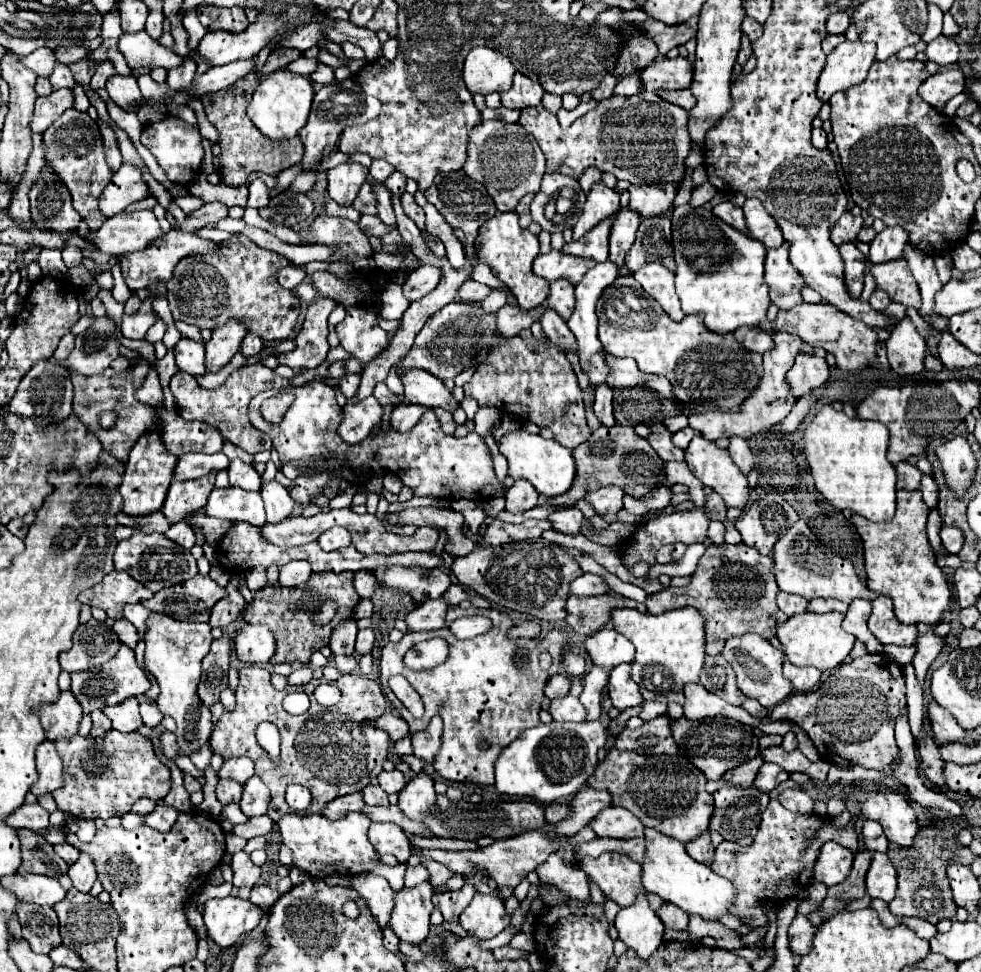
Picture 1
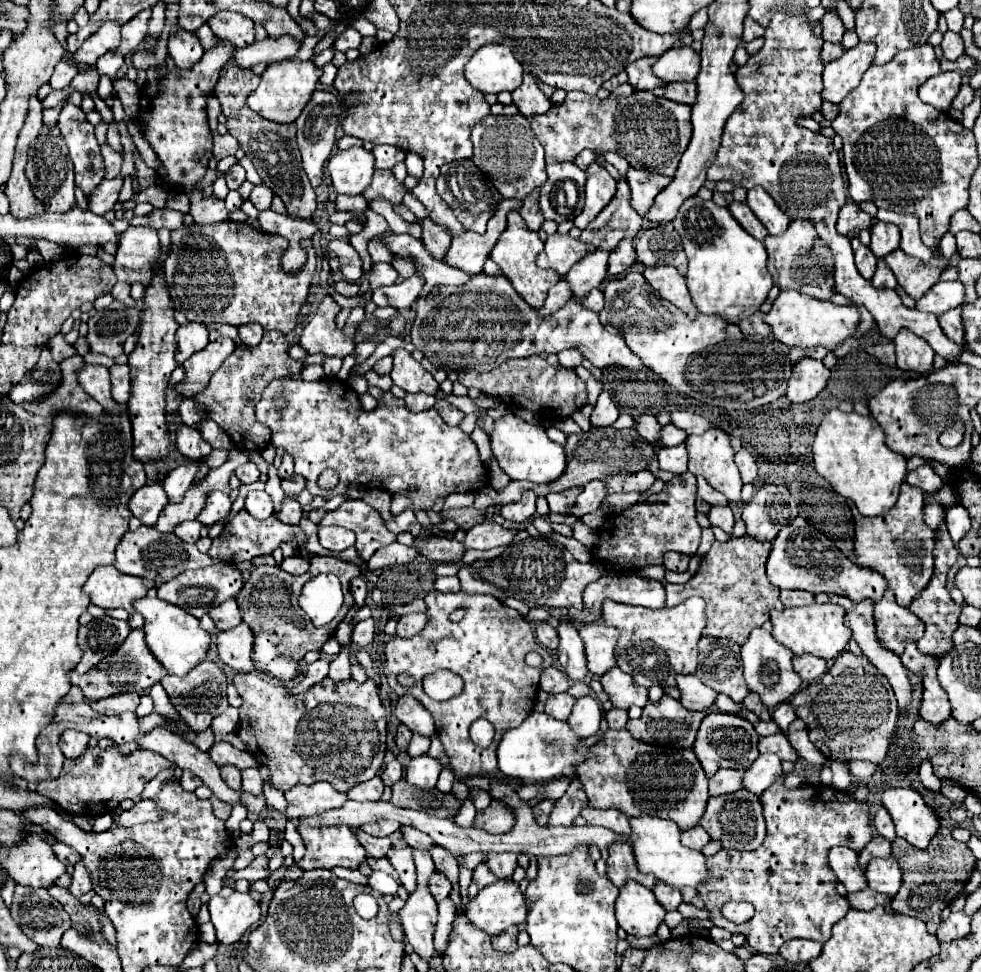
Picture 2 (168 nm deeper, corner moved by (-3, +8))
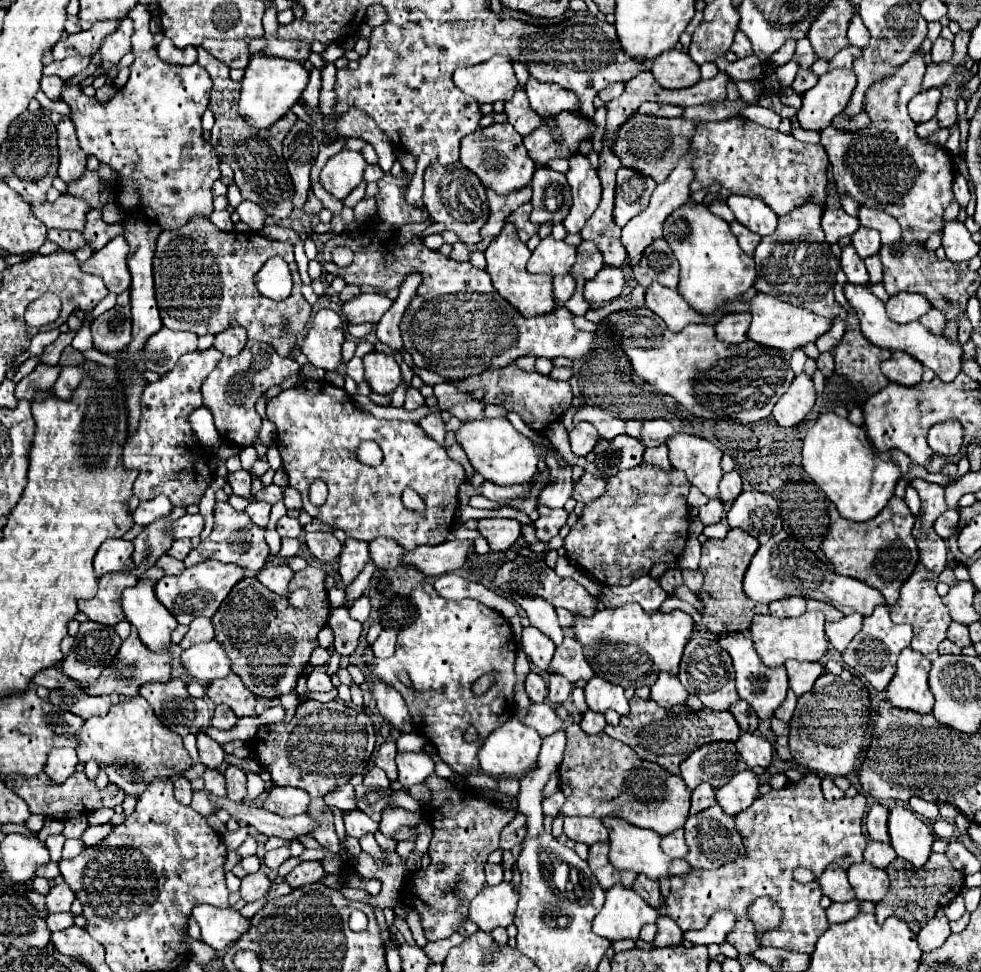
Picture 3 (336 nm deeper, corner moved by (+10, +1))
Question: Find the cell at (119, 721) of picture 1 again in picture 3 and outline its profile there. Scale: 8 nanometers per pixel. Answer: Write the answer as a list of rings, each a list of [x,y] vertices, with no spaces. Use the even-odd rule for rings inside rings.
[[[67,681],[63,687],[53,689],[49,695],[49,701],[53,705],[59,705],[65,711],[79,715],[81,719],[87,719],[93,715],[103,715],[103,713],[107,713],[107,709],[111,709],[109,695],[91,697],[75,681]]]

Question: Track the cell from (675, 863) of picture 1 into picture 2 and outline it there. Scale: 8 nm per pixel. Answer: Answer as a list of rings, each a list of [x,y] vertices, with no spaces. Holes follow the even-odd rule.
[[[638,816],[638,818],[630,818],[630,828],[632,828],[630,844],[632,844],[632,852],[634,852],[640,872],[654,874],[658,880],[662,880],[674,888],[684,888],[684,886],[696,888],[700,882],[704,882],[708,878],[706,858],[698,850],[682,846],[680,828],[676,824],[672,824],[670,820]]]

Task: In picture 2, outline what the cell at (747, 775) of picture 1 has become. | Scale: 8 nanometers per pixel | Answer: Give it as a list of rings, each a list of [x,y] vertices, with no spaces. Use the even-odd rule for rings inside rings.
[[[718,770],[710,778],[710,796],[722,796],[722,794],[738,792],[742,776],[744,776],[742,770]]]

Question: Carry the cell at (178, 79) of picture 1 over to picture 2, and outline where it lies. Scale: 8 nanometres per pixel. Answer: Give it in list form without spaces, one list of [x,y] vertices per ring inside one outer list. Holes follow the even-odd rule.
[[[178,30],[168,38],[168,52],[178,68],[190,68],[202,58],[204,48],[200,46],[200,40],[194,34],[186,30]]]

